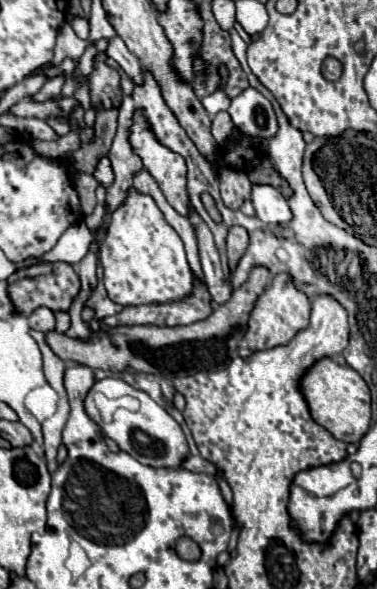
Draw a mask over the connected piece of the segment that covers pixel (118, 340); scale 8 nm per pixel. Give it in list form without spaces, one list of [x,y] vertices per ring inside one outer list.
[[[257,265],[251,269],[249,279],[245,285],[237,287],[233,291],[231,301],[225,305],[219,305],[211,317],[197,321],[193,325],[185,327],[157,327],[157,325],[139,325],[139,327],[111,327],[111,329],[99,329],[91,331],[91,337],[85,339],[73,339],[59,331],[49,331],[45,335],[47,345],[51,351],[65,359],[65,361],[77,361],[81,365],[87,365],[91,369],[103,369],[113,373],[123,373],[127,369],[133,369],[137,373],[149,373],[155,377],[183,377],[191,375],[203,369],[217,371],[225,369],[235,357],[237,357],[237,345],[245,335],[249,311],[253,309],[253,303],[263,293],[265,285],[271,281],[269,269]]]

